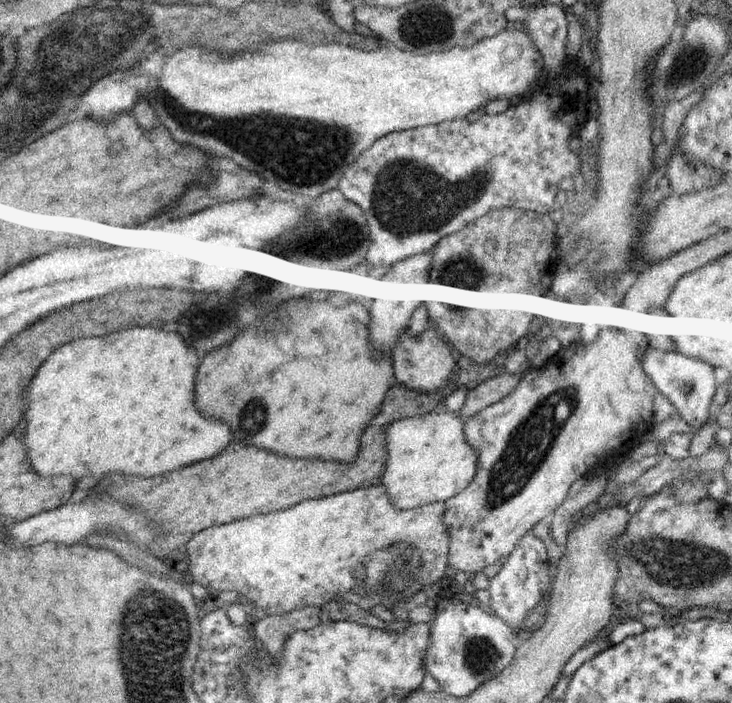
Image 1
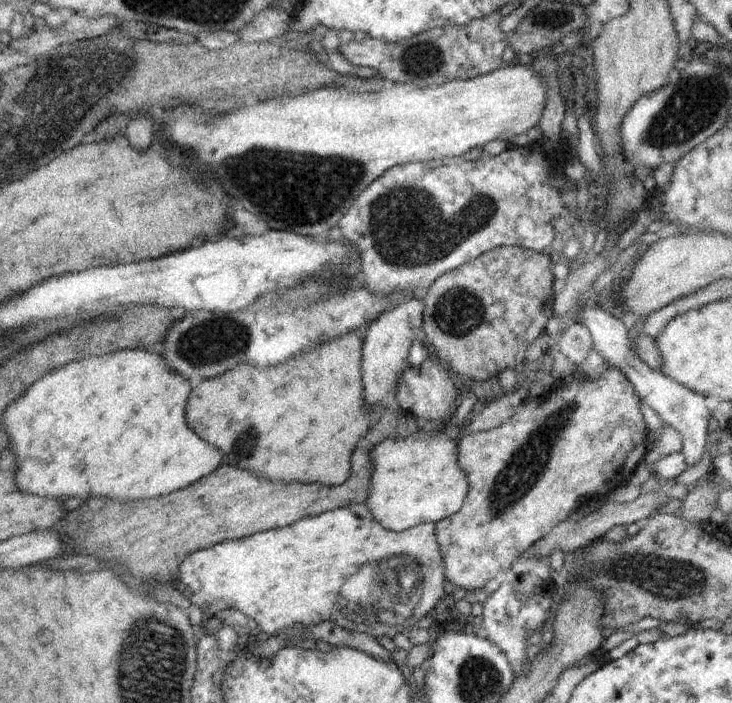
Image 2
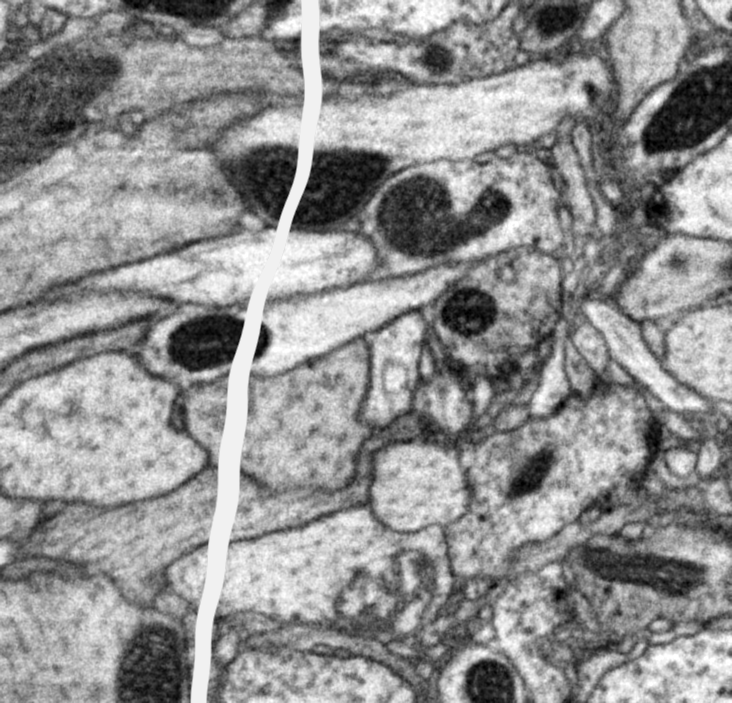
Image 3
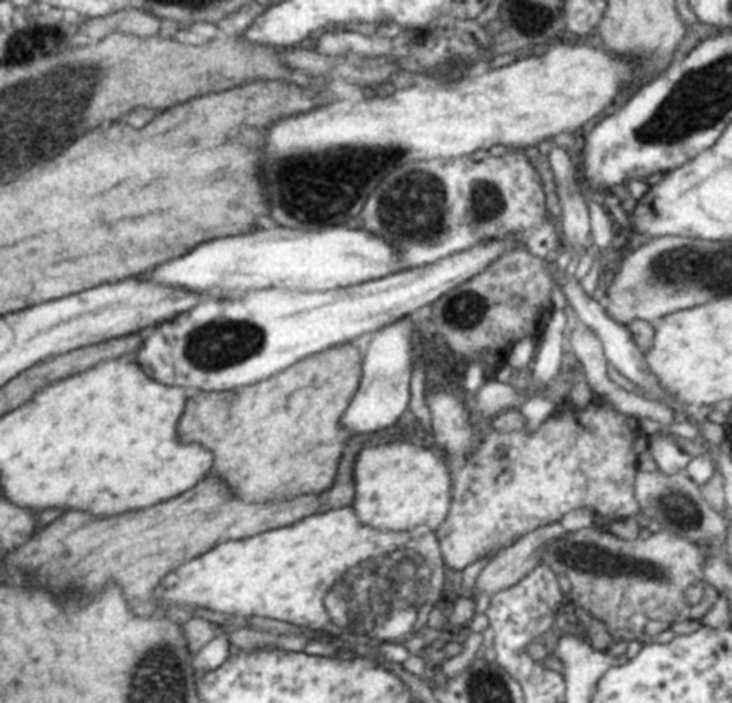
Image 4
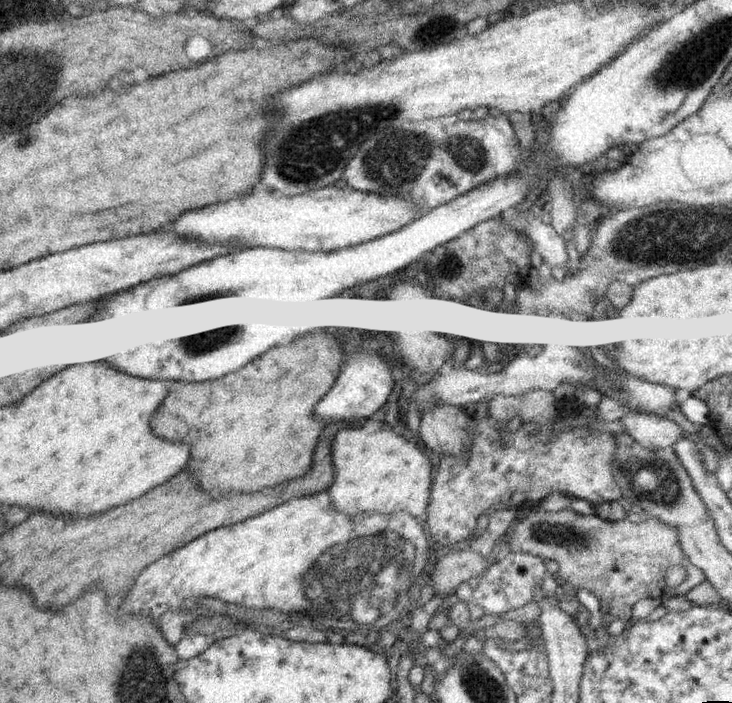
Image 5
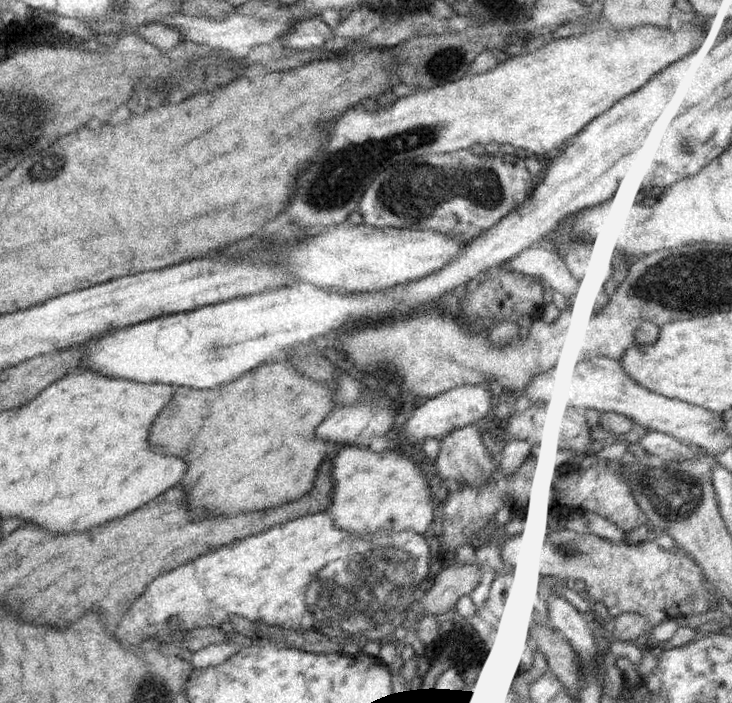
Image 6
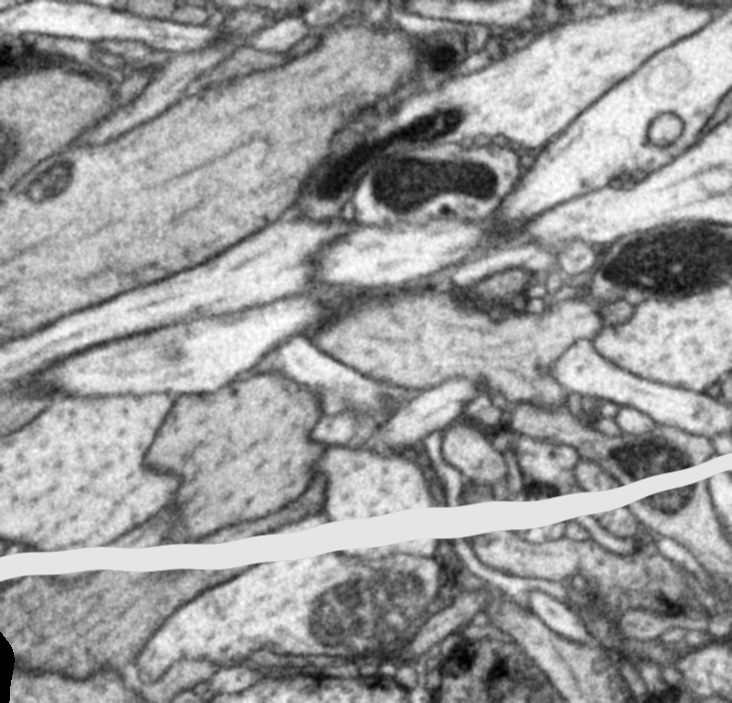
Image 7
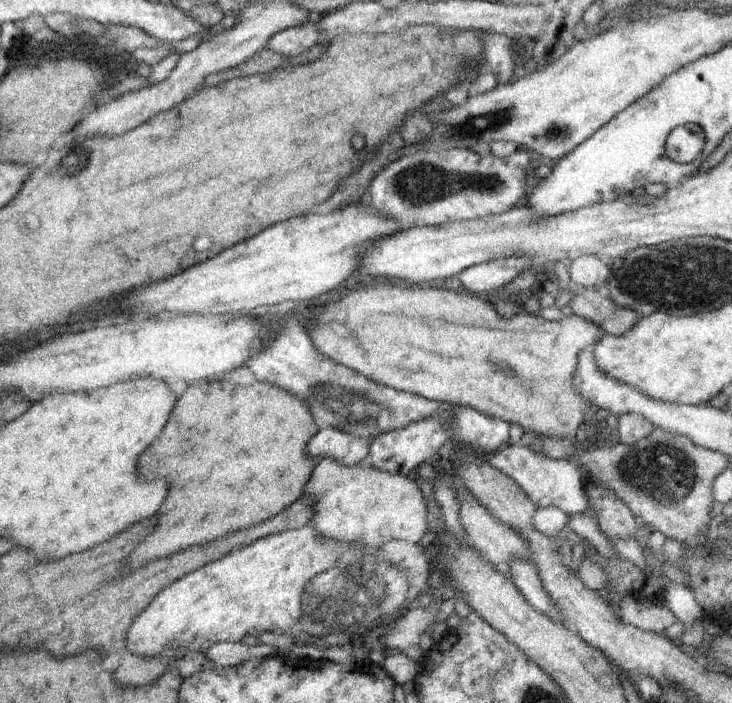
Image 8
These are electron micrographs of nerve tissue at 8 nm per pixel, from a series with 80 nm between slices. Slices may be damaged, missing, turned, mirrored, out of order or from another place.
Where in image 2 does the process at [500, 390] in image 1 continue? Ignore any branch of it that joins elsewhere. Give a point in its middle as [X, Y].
[499, 412]

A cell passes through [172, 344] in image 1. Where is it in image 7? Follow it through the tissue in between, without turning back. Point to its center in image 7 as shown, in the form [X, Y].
[74, 480]

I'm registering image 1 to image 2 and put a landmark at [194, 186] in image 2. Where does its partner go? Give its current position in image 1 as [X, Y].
[198, 147]

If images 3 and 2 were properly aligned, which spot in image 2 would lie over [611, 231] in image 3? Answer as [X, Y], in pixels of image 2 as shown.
[602, 230]

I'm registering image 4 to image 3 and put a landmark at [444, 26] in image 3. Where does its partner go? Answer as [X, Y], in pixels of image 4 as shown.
[428, 24]

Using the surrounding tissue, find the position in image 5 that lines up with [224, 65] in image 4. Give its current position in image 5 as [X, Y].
[204, 36]

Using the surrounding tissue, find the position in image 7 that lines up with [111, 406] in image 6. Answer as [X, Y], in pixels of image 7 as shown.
[116, 421]

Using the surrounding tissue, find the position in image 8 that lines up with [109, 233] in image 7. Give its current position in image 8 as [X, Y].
[122, 219]

